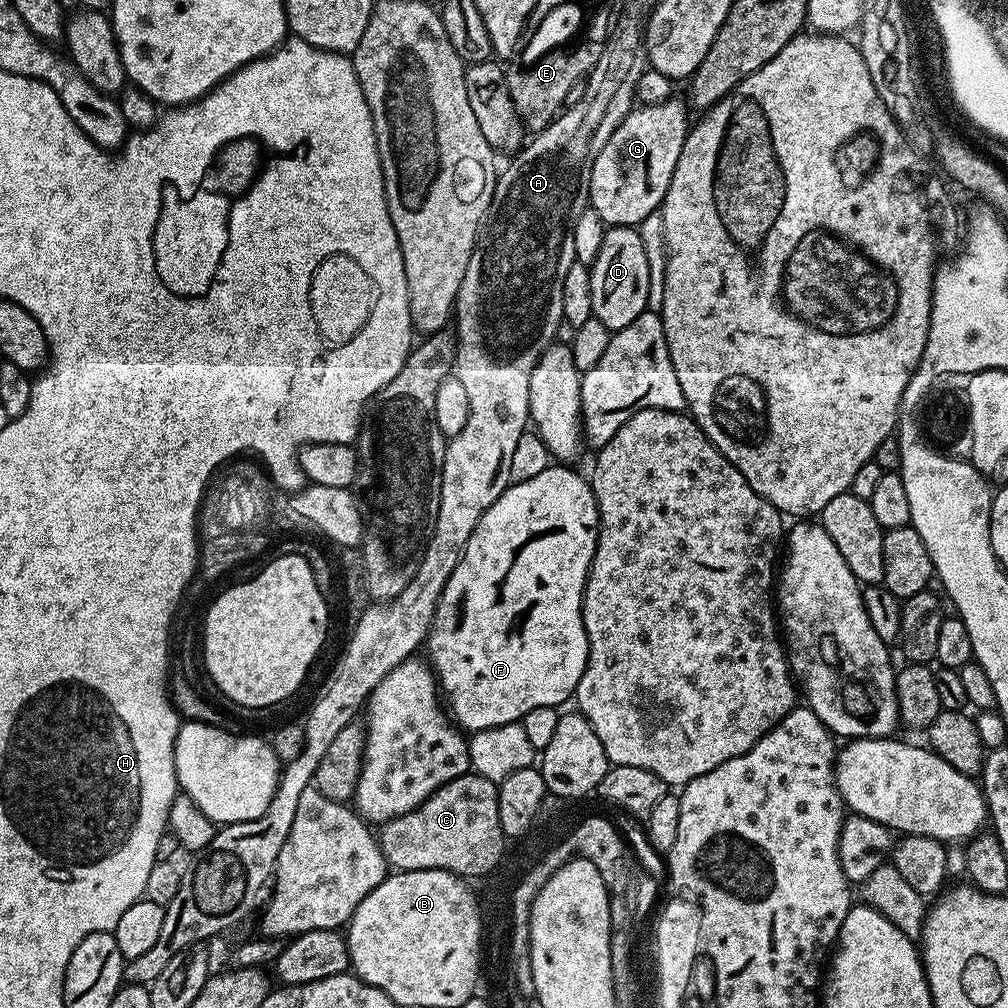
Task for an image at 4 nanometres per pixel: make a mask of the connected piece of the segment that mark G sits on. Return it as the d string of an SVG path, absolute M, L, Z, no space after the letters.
M673 98L664 100L661 104L633 107L628 117L614 130L614 134L610 134L606 146L598 150L598 158L594 158L594 166L590 170L588 203L603 218L605 225L638 226L664 203L664 195L674 178L682 146L690 131L690 119L688 120L690 108L685 101L684 104L679 98Z

